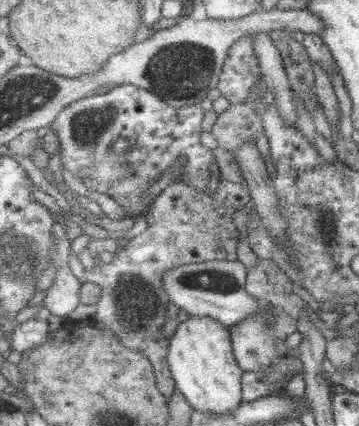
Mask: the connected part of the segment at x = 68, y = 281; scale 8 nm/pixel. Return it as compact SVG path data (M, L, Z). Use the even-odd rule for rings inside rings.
M70 265L57 270L57 278L45 297L44 304L53 314L69 320L82 304L83 284L72 272Z

